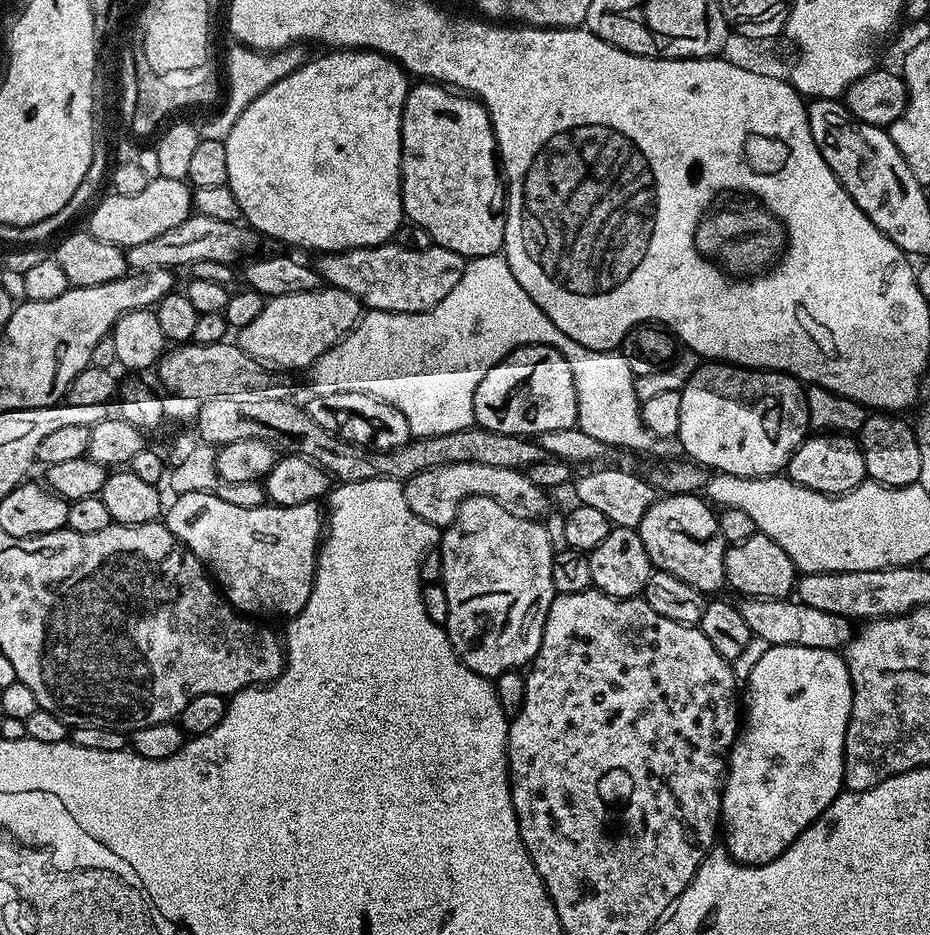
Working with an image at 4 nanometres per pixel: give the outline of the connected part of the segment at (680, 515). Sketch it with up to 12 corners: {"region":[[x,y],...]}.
{"region":[[661,495],[638,531],[653,569],[725,587],[726,541],[703,495]]}

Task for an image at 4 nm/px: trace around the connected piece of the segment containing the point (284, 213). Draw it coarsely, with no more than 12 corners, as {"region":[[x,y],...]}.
{"region":[[367,48],[224,139],[247,227],[315,254],[405,223],[410,77]]}

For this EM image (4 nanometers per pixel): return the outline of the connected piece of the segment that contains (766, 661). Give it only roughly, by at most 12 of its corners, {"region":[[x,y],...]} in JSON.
{"region":[[774,644],[720,793],[737,864],[769,864],[844,788],[839,651]]}

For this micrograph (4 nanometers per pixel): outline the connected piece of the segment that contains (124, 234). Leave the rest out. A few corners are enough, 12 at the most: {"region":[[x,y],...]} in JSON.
{"region":[[159,175],[108,194],[87,231],[125,250],[193,215],[193,189]]}

